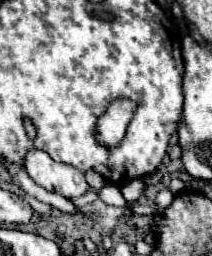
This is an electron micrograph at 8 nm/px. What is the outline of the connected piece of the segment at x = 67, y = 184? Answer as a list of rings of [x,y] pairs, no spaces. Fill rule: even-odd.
[[[29,150],[23,160],[25,172],[43,188],[57,192],[65,198],[77,198],[89,192],[89,184],[85,180],[85,174],[63,162],[55,162],[47,152],[43,150]]]

